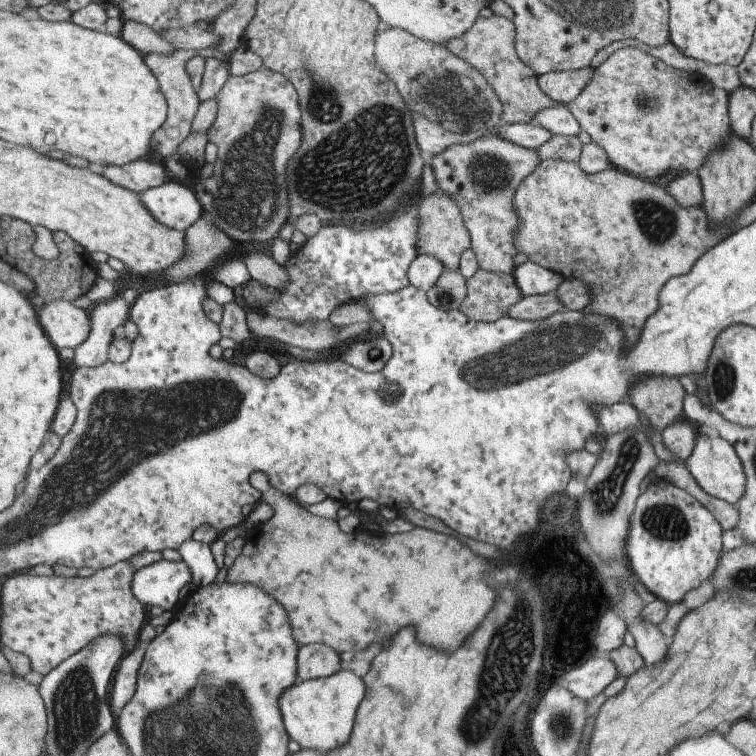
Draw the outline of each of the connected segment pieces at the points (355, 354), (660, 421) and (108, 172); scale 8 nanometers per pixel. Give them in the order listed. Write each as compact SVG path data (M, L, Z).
M383 335L373 338L373 340L355 342L340 358L359 370L375 373L385 368L393 353L393 345Z
M648 377L636 383L630 402L648 418L652 430L663 432L682 415L683 388L673 377Z
M143 159L123 166L107 165L103 174L111 182L124 186L137 194L160 187L170 179L165 164Z

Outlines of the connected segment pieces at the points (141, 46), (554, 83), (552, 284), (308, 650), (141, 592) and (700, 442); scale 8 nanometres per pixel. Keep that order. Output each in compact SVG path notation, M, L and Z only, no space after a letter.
M131 19L122 21L120 37L123 37L131 46L136 47L144 56L151 53L174 55L177 50L149 25Z
M587 67L576 71L553 71L539 76L540 87L554 101L559 104L568 104L575 100L583 88L593 78L594 68Z
M531 260L521 263L513 273L523 296L557 292L567 280L559 271L548 269Z
M323 644L303 646L298 658L299 681L327 678L341 670L341 656Z
M163 558L136 572L132 591L146 608L161 606L170 611L179 603L183 586L189 583L194 583L193 575L185 561L171 562Z
M704 430L697 437L696 448L692 456L685 460L686 469L692 474L695 482L712 497L724 500L735 506L744 494L745 475L740 458L736 455L731 443L721 438L717 433Z

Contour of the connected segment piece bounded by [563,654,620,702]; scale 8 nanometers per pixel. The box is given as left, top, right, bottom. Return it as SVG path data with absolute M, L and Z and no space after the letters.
M598 654L598 658L591 658L587 664L571 670L563 678L567 678L567 688L573 694L589 702L613 684L618 676L617 666L607 656Z

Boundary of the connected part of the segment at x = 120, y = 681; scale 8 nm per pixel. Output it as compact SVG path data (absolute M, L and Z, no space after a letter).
M139 641L133 652L126 655L121 661L121 666L118 666L117 676L113 683L113 710L116 714L125 708L128 702L135 697L138 687L138 677L141 665L147 652L148 644Z

